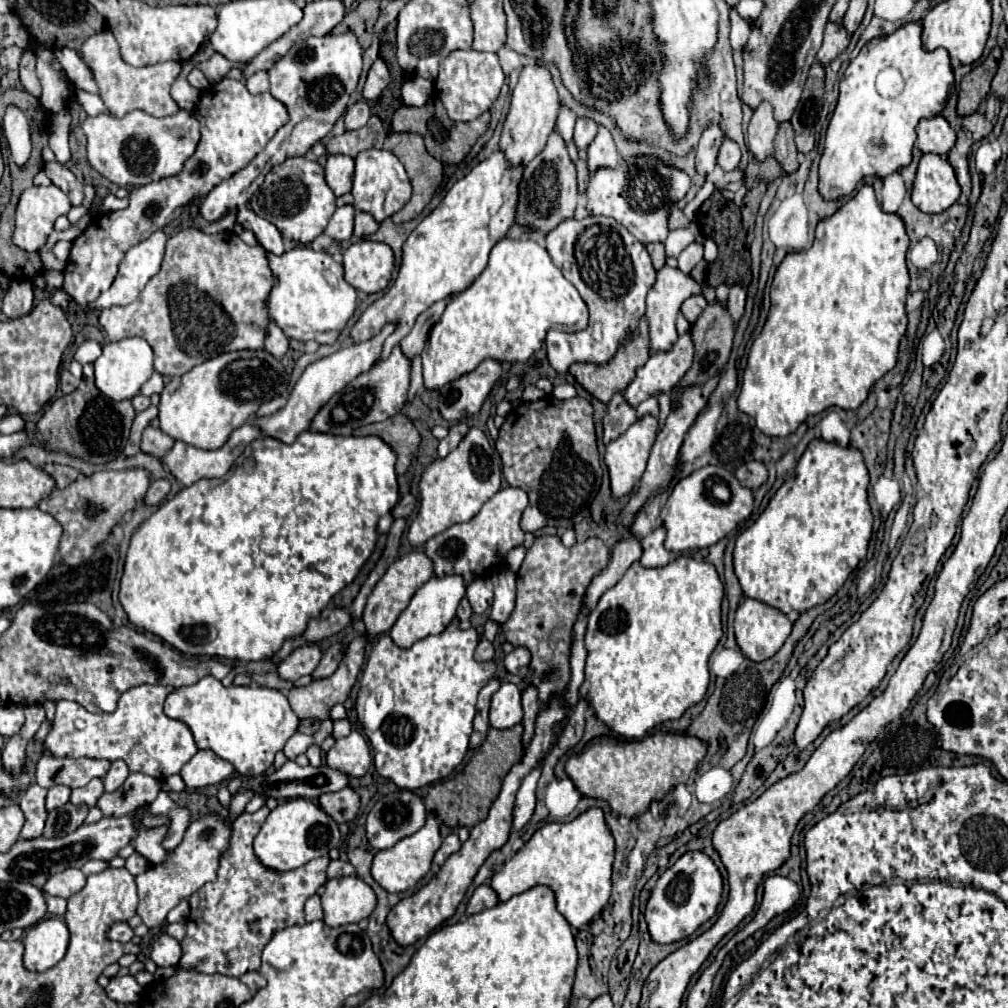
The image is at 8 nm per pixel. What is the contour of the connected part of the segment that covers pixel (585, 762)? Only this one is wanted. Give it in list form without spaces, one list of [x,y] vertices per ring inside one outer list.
[[[655,732],[643,740],[623,744],[593,744],[589,750],[571,756],[565,770],[583,796],[607,800],[615,814],[633,818],[641,810],[647,810],[653,800],[663,800],[677,784],[687,782],[705,754],[707,742],[695,736]]]

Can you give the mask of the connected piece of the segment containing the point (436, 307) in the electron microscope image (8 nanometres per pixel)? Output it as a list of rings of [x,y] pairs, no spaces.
[[[453,296],[441,300],[441,302],[433,304],[429,310],[425,310],[425,312],[417,318],[413,330],[401,340],[399,346],[401,346],[401,352],[407,356],[407,360],[413,360],[415,356],[419,356],[419,354],[423,352],[423,348],[425,348],[425,344],[427,344],[427,336],[429,336],[431,326],[441,318],[441,314],[443,314],[443,310],[445,310],[445,304],[447,304],[451,298],[453,298]]]

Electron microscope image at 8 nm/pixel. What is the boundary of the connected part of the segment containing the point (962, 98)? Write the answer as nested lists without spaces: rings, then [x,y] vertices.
[[[995,48],[979,66],[975,66],[961,80],[961,92],[959,92],[959,104],[957,104],[959,116],[969,116],[977,110],[977,106],[989,92],[989,86],[997,72],[999,60],[1001,60],[1001,48]]]

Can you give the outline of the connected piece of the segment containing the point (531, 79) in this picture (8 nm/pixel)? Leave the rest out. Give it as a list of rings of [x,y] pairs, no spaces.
[[[539,64],[525,66],[511,94],[511,110],[503,124],[503,134],[499,142],[499,150],[505,154],[505,160],[511,166],[521,166],[521,164],[527,166],[545,148],[549,134],[555,130],[559,106],[561,106],[559,96],[553,86],[549,70]]]

